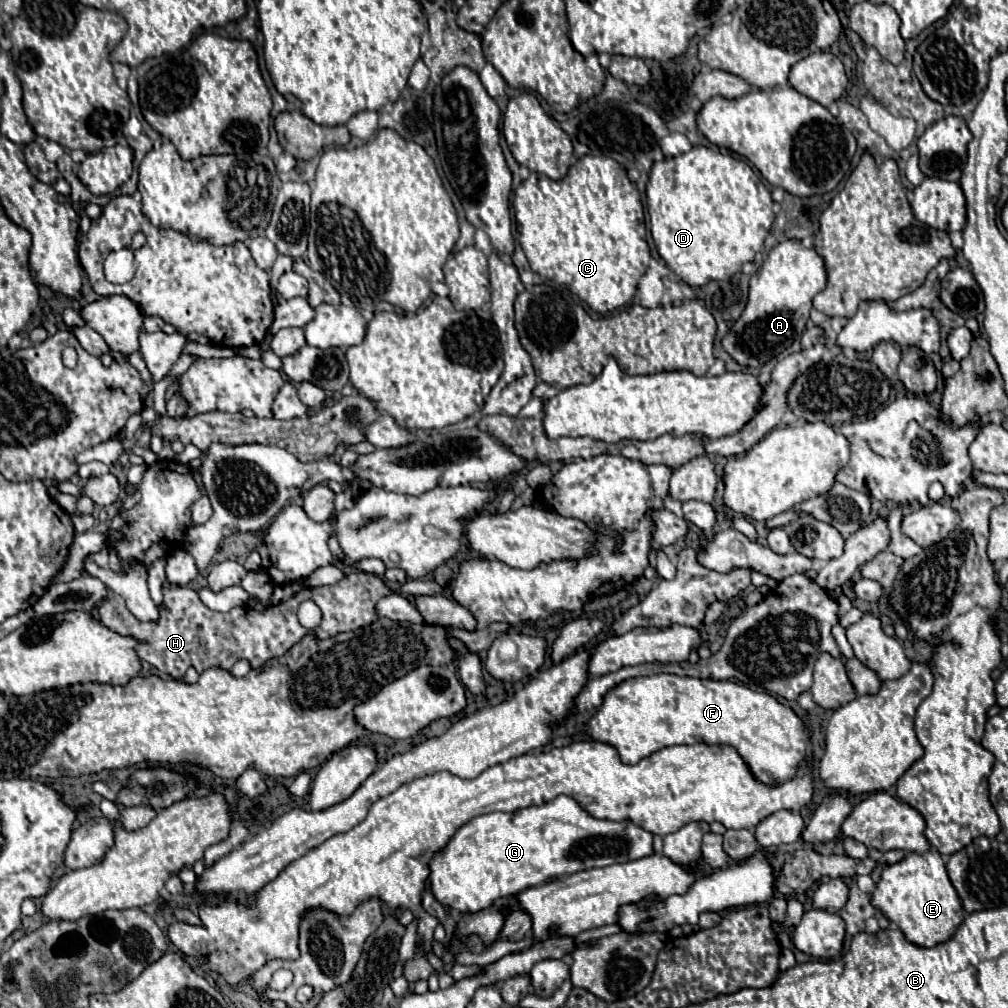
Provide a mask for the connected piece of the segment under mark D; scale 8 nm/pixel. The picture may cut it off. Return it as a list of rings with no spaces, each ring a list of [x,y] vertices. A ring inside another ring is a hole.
[[[698,145],[688,153],[654,163],[648,175],[646,205],[650,213],[652,239],[660,257],[666,261],[668,269],[690,287],[704,285],[712,279],[728,281],[736,275],[744,263],[754,261],[754,255],[762,249],[774,223],[774,201],[760,175],[746,161],[731,154],[722,155],[715,146]]]

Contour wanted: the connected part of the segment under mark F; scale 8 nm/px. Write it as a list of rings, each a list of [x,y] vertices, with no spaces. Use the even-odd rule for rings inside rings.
[[[648,675],[626,679],[614,687],[606,697],[598,713],[588,721],[586,731],[602,743],[608,743],[618,749],[620,759],[626,765],[634,765],[640,759],[652,755],[654,751],[670,745],[730,745],[746,761],[750,773],[764,785],[780,785],[796,777],[800,765],[806,761],[806,747],[810,743],[810,731],[804,721],[790,709],[782,705],[776,697],[762,691],[752,691],[746,685],[734,681],[712,681],[712,679],[694,679],[678,675]]]

